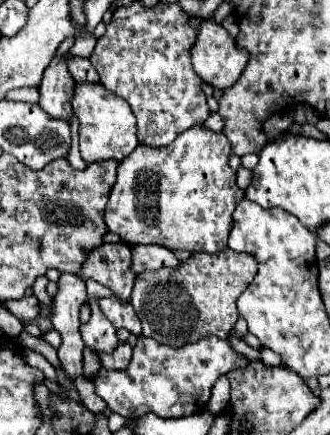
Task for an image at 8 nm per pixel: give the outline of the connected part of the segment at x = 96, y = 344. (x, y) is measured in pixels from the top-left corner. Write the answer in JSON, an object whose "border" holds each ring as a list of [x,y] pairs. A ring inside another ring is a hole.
{"border":[[[88,298],[88,302],[92,308],[92,316],[86,324],[80,326],[82,340],[84,340],[86,348],[90,348],[94,352],[110,352],[110,350],[114,350],[114,346],[118,346],[116,328],[98,308],[98,298]]]}

